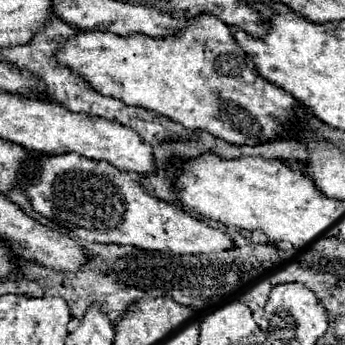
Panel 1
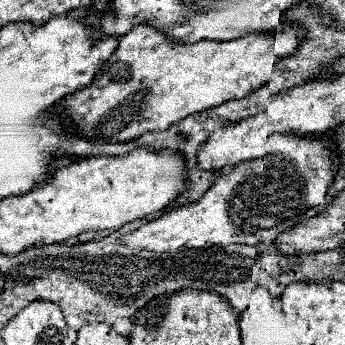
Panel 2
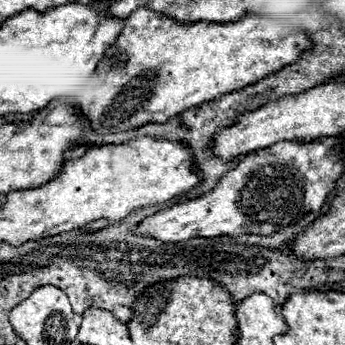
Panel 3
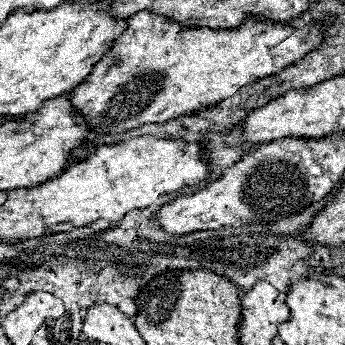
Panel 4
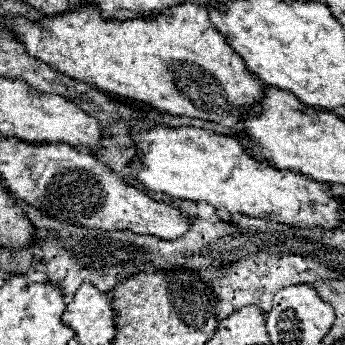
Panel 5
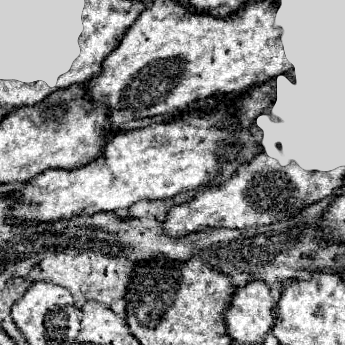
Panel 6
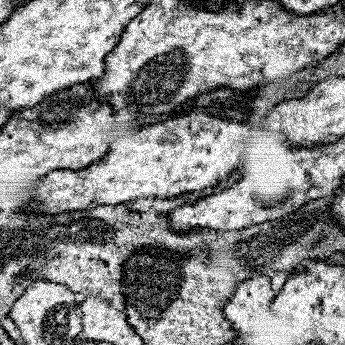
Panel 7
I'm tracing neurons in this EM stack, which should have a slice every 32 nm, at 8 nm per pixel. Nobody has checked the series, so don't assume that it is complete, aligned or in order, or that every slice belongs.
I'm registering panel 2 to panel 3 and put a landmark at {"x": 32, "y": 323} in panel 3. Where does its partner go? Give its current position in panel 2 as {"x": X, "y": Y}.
{"x": 26, "y": 337}

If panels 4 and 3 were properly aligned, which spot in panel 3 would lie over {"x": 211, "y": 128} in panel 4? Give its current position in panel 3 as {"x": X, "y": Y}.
{"x": 204, "y": 137}

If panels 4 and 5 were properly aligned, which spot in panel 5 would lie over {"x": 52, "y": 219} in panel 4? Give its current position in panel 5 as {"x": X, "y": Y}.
{"x": 286, "y": 213}

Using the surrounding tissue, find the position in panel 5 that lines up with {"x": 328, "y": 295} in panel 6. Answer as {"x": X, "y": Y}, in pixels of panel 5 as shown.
{"x": 16, "y": 295}

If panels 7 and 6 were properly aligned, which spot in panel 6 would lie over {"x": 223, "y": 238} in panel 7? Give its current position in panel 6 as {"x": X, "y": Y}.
{"x": 222, "y": 234}

